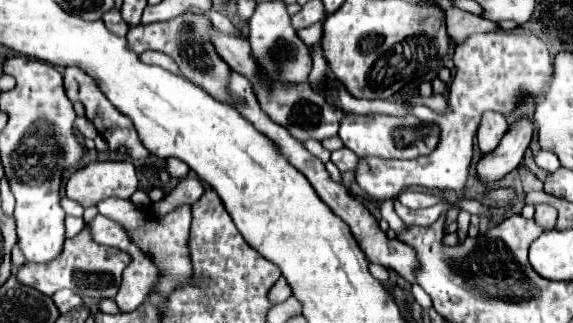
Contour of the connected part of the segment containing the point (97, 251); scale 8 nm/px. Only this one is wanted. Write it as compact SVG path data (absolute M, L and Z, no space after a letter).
M83 228L77 236L67 238L65 248L57 260L51 260L49 264L25 264L21 272L17 272L17 280L25 286L33 286L45 296L53 296L61 288L69 288L75 294L83 298L111 298L115 300L119 286L121 286L121 274L129 266L131 256L117 248L105 248L99 244L93 244L89 230Z

